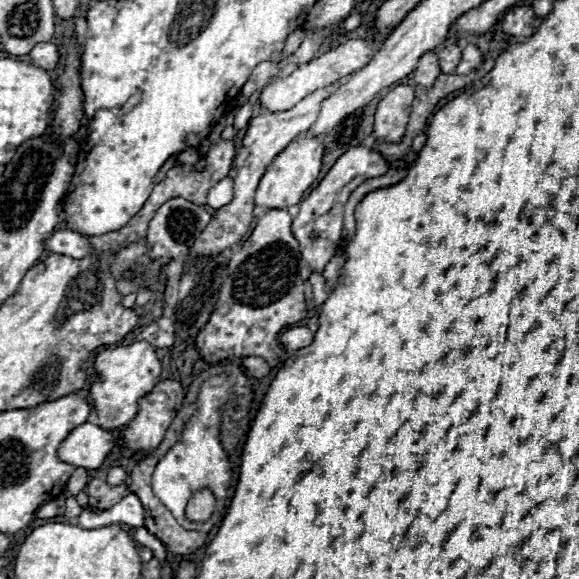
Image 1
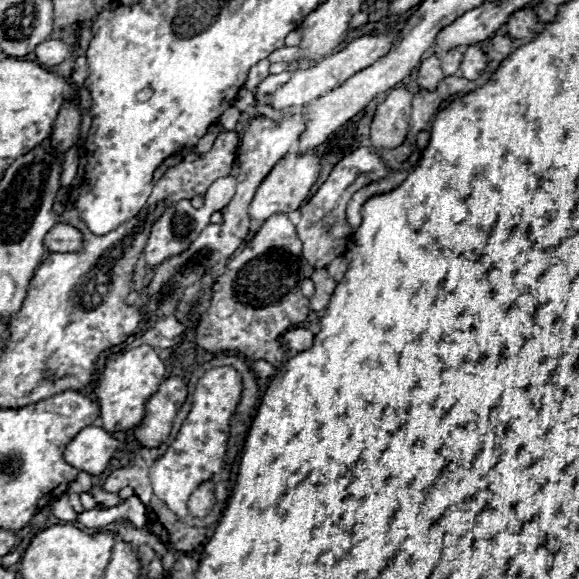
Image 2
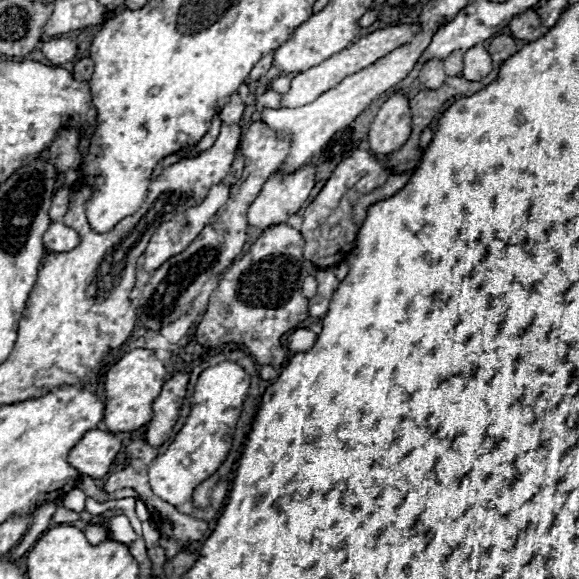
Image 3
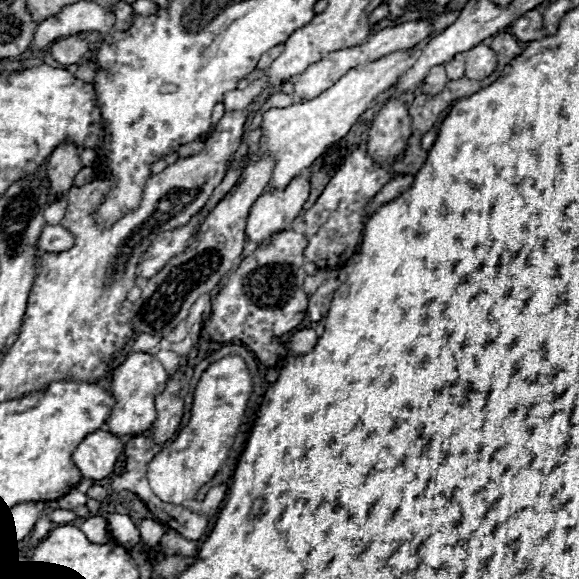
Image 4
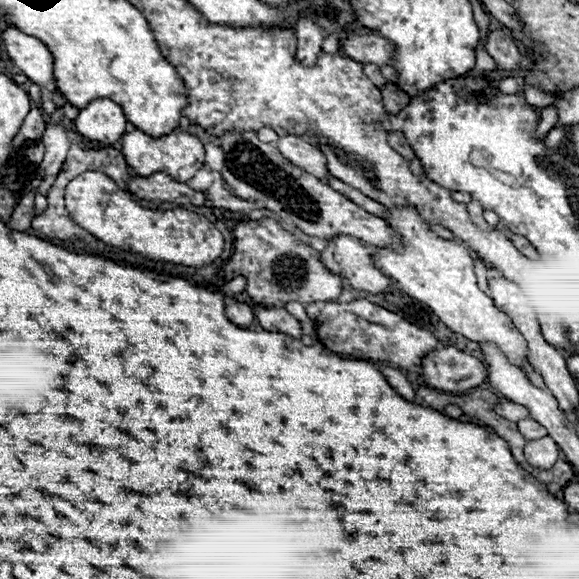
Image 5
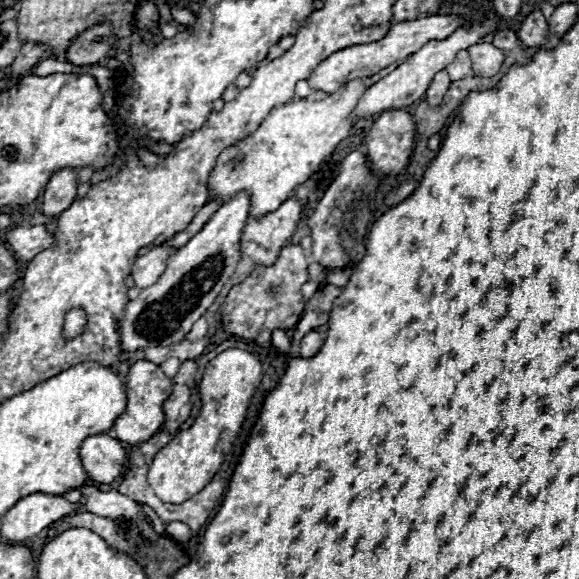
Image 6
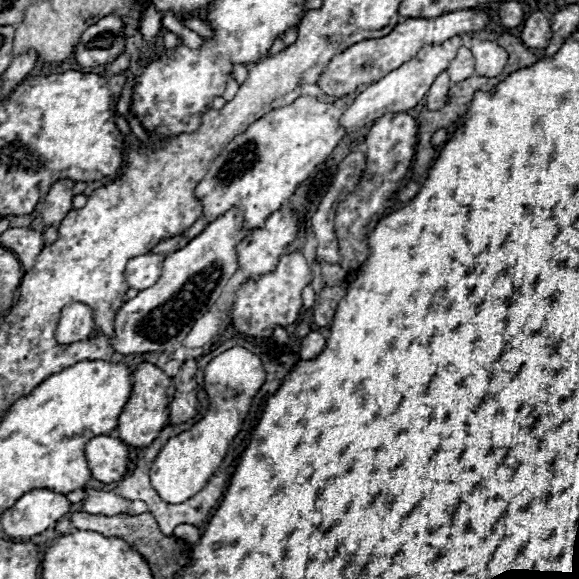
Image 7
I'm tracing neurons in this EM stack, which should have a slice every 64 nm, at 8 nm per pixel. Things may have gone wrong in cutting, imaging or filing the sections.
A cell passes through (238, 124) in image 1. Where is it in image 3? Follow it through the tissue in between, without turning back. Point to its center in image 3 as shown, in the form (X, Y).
(281, 85)

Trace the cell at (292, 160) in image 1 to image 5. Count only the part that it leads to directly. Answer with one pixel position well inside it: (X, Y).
(345, 255)

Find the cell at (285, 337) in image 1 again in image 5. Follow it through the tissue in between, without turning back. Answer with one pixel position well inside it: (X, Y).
(241, 315)

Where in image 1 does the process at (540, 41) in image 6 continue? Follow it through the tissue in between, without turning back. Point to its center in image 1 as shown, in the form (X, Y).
(521, 21)

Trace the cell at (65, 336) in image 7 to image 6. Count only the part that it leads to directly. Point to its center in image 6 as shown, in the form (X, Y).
(74, 325)

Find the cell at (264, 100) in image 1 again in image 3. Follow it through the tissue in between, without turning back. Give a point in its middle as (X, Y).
(309, 84)

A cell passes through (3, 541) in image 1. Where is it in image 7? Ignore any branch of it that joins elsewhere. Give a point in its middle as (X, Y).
(41, 509)

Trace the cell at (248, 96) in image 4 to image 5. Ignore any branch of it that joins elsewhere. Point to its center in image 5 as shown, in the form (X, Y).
(474, 210)

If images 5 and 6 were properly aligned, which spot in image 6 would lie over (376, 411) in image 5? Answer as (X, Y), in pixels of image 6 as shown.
(421, 219)

